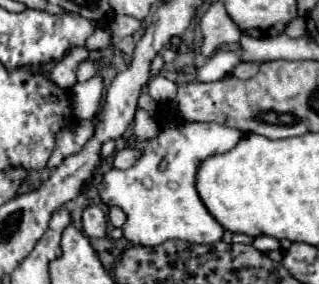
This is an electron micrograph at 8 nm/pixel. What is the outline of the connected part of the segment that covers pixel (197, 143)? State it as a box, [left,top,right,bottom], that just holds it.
[99,108,245,246]

